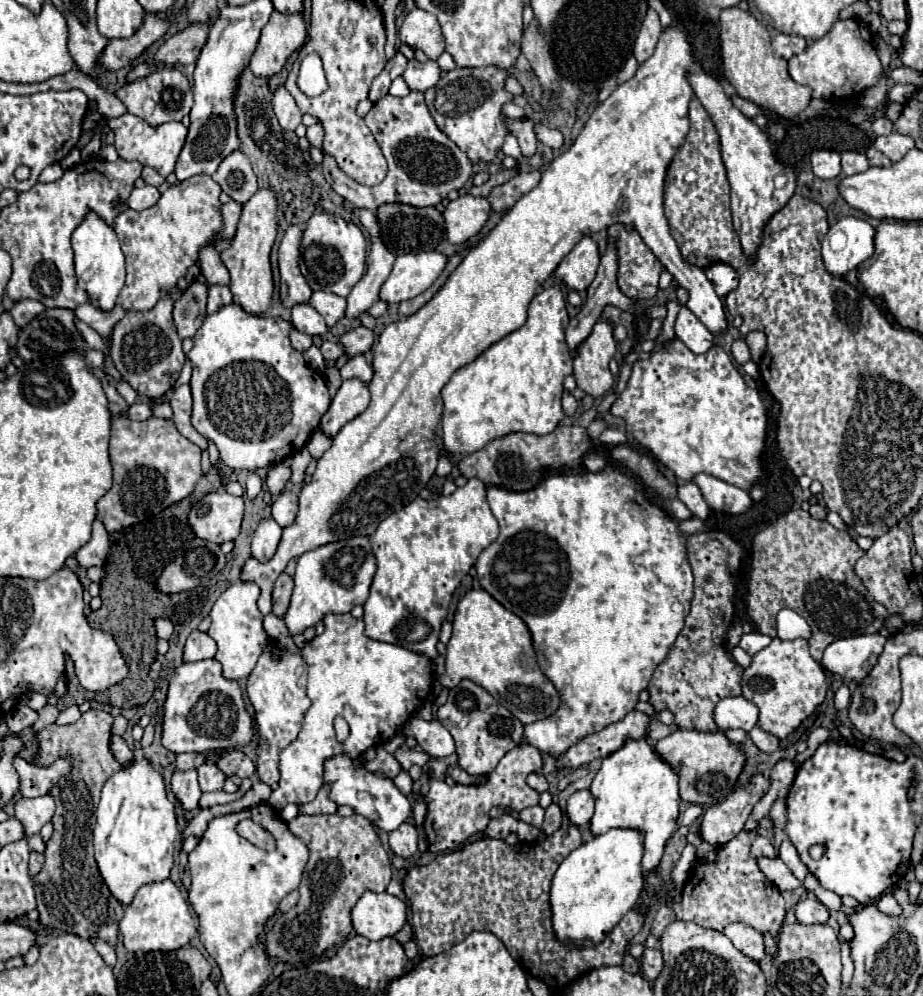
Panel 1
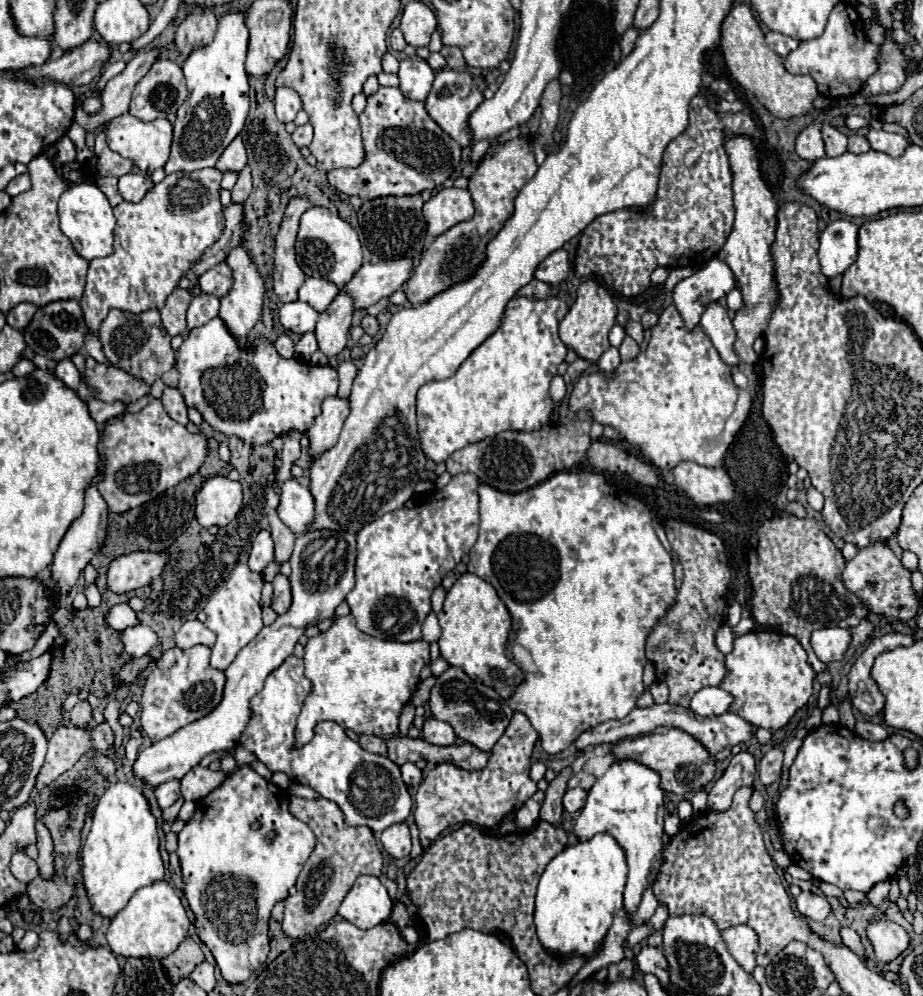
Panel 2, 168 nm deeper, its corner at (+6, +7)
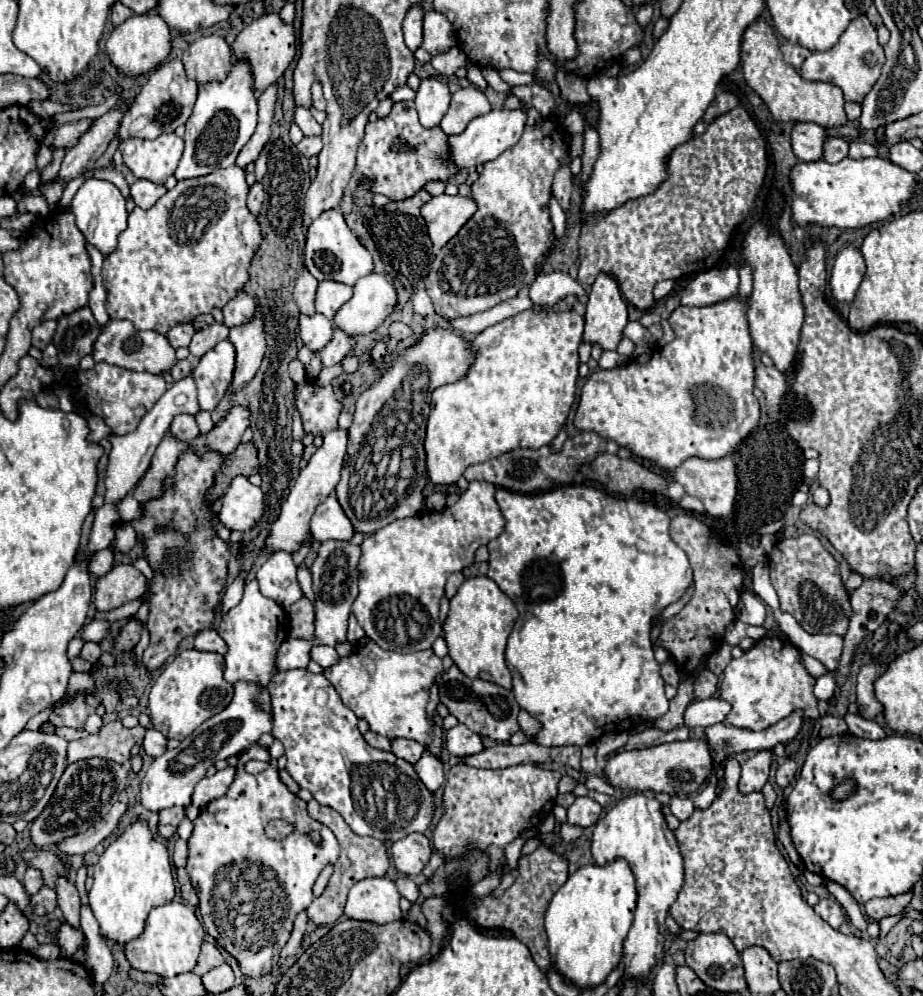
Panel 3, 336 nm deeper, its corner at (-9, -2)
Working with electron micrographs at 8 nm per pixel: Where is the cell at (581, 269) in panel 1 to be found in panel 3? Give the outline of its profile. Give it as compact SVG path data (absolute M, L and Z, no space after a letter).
M542 272L536 276L534 284L530 286L530 300L536 306L544 306L544 308L554 306L558 300L562 300L568 294L585 296L586 290L580 286L580 282L572 280L564 272L550 272L550 274Z

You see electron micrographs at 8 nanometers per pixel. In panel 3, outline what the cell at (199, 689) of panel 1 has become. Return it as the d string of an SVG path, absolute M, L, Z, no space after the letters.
M184 650L178 652L176 658L166 664L164 672L156 678L150 696L150 720L152 726L162 732L166 738L184 740L190 736L202 722L224 710L234 694L230 682L224 680L224 656L214 652L200 652L200 650Z

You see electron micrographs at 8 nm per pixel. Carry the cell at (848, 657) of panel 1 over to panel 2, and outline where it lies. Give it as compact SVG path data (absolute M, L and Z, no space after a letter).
M839 627L819 629L819 631L813 631L813 637L811 637L811 647L823 663L841 661L849 645L851 645L849 629L839 629Z

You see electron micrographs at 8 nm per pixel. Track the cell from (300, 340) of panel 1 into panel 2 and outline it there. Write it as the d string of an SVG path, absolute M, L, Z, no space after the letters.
M287 333L279 335L279 339L275 341L275 347L277 347L277 351L279 351L283 357L293 357L293 355L295 355L295 343L293 343L293 339L291 339Z

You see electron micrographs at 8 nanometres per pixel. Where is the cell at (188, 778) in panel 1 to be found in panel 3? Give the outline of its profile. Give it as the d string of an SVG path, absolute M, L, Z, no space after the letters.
M166 808L166 810L160 812L158 824L172 824L172 826L178 826L184 814L186 814L186 812L180 810L180 808Z

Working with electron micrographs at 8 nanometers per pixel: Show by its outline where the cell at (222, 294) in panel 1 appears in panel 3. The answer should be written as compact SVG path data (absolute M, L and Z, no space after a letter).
M214 322L212 326L202 328L202 330L198 330L198 332L194 334L188 350L190 350L190 354L192 354L194 358L202 358L208 350L212 350L218 342L222 342L222 340L226 340L226 338L228 338L228 328L226 328L224 324Z

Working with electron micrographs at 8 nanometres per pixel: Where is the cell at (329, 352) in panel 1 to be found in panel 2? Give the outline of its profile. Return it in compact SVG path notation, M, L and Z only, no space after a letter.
M305 333L297 343L297 349L295 349L295 357L299 361L309 361L309 357L319 349L319 343L315 339L315 333Z

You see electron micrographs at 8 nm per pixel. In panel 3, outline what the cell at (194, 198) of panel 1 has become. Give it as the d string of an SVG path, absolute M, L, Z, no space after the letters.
M240 166L220 168L212 174L180 180L152 208L134 208L128 228L118 236L118 246L106 256L102 278L108 292L106 312L116 320L130 320L134 328L166 334L178 324L194 322L196 316L224 308L248 282L250 260L256 254L262 234L256 216L246 206L248 184Z

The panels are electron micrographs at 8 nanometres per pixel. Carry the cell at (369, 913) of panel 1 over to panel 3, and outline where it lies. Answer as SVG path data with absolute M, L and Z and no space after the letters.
M364 878L350 888L344 914L354 920L386 924L402 918L398 902L400 894L390 878Z

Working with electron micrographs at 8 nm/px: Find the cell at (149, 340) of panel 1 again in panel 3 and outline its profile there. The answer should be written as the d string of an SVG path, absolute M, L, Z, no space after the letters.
M108 320L106 322L106 326L102 328L100 336L96 338L96 342L92 346L92 358L96 362L106 362L106 364L128 368L128 370L152 372L152 374L160 374L164 370L170 370L170 366L176 362L174 348L168 346L166 336L156 334L152 330L138 332L132 326L132 322L128 322L128 320Z

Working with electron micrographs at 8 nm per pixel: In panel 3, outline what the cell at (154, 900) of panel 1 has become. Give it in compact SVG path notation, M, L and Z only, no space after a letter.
M168 902L152 908L146 920L146 930L140 938L128 942L126 958L132 968L142 972L154 972L158 976L176 976L182 972L192 972L200 954L204 938L204 928L194 914L194 908L182 902Z

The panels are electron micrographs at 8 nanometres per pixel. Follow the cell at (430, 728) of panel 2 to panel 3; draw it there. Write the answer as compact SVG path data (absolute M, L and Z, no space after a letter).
M458 724L452 730L448 730L446 748L448 748L450 754L464 758L464 756L472 756L472 754L482 752L484 744L482 744L482 738L476 732L468 730L464 724Z

